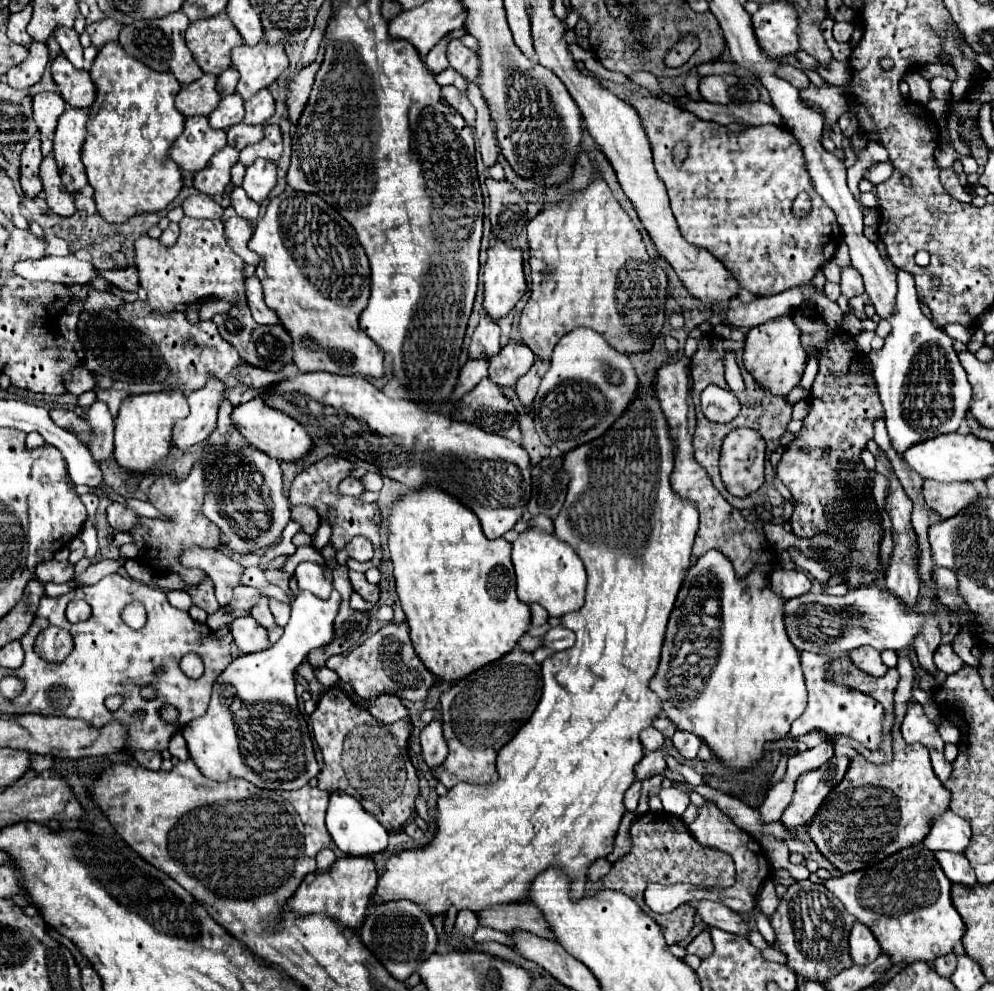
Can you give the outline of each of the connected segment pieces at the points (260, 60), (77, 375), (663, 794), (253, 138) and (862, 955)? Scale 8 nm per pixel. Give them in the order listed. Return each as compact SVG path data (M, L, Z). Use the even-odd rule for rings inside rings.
M260 41L254 47L240 45L232 51L232 69L240 73L236 93L242 99L250 99L256 91L268 87L288 67L288 57L282 45L268 45Z
M80 365L78 369L74 369L74 373L70 375L70 381L66 381L66 383L68 383L66 387L70 389L72 395L82 395L82 393L94 389L96 377L84 365Z
M674 786L663 788L659 792L659 798L663 805L663 810L672 813L672 815L682 815L684 809L690 805L689 796Z
M238 123L226 131L228 135L228 145L234 149L244 149L246 145L258 143L264 137L264 127L262 125L246 125Z
M856 921L854 927L852 927L852 933L850 933L850 955L852 955L852 961L856 965L868 965L880 953L882 953L882 949L880 949L876 937L872 935L872 931L866 925Z

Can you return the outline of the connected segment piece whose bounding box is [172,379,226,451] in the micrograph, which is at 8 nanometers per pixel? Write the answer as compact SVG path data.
M210 379L202 389L190 393L190 415L174 425L172 445L180 451L186 451L194 445L204 445L206 437L210 437L214 431L218 403L224 397L224 385L218 379Z

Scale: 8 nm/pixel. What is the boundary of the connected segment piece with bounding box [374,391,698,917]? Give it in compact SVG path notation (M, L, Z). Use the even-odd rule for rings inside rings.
M640 391L638 397L630 403L628 411L612 425L612 429L588 443L588 445L580 445L576 449L572 449L566 459L564 459L564 469L566 473L570 473L570 485L568 485L568 495L562 507L562 513L556 517L554 525L556 531L554 535L558 539L562 539L564 543L568 543L578 557L582 559L586 573L588 573L588 587L586 587L586 603L580 611L568 613L562 617L562 625L572 629L576 633L576 645L556 653L554 657L548 657L542 663L542 697L540 703L534 711L534 715L530 717L530 721L514 735L514 739L504 745L504 749L498 751L498 759L496 759L496 769L498 769L498 781L490 783L490 785L470 785L470 783L460 783L458 787L452 787L444 797L438 797L436 801L436 835L434 839L420 847L420 849L404 849L394 853L388 863L386 863L386 871L382 875L382 879L378 881L376 889L374 889L374 903L378 905L378 901L400 901L400 899L408 899L414 901L416 905L422 905L422 909L426 909L426 913L430 913L430 917L438 917L438 915L446 915L450 905L456 907L456 911L472 911L474 915L478 915L482 909L490 909L490 905L508 905L510 901L530 901L528 891L532 881L544 873L550 867L558 867L566 873L566 877L570 879L570 891L572 891L572 901L578 901L584 897L586 893L586 875L590 865L596 859L606 859L612 849L614 849L614 837L618 831L618 823L622 819L622 815L626 813L626 807L622 803L626 789L634 783L634 767L640 763L640 759L644 757L644 747L638 739L640 731L644 727L650 727L652 721L658 717L658 713L662 711L662 703L658 699L658 695L654 695L648 687L650 677L654 675L654 671L658 669L658 661L660 661L660 649L662 649L662 641L664 641L664 631L666 631L666 623L668 623L668 615L674 607L678 589L684 581L686 569L690 569L692 559L690 559L690 551L694 545L694 537L698 531L698 511L696 505L690 501L682 501L670 487L670 473L674 469L674 441L668 437L668 423L662 415L660 403L656 393L650 391ZM610 521L632 521L632 535L620 535L618 527L614 527Z

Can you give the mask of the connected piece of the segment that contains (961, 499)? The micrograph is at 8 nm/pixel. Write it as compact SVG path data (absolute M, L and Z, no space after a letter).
M934 479L922 483L922 495L926 497L926 505L930 505L942 519L954 517L954 513L962 511L978 497L972 483L942 483Z

